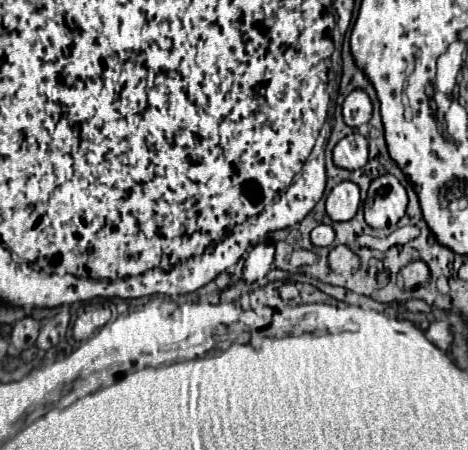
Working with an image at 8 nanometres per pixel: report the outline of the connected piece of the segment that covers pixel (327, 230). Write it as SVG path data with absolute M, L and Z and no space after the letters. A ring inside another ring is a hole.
M320 224L320 226L316 226L312 230L310 238L312 238L312 244L314 246L332 246L334 244L334 238L336 238L336 232L328 224Z

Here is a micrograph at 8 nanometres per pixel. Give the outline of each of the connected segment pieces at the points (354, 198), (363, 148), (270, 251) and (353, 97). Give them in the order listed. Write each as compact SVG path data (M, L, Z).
M350 180L336 184L326 198L326 212L334 222L352 220L358 208L360 208L360 188Z
M360 132L342 138L334 148L334 164L346 170L358 170L368 162L368 140Z
M258 242L250 250L250 254L244 262L244 280L246 282L258 282L268 274L268 270L272 268L272 262L274 262L274 250L276 248L272 242Z
M354 90L344 100L344 122L352 128L368 124L372 116L372 100L364 90Z

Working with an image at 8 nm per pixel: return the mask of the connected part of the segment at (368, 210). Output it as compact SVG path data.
M384 174L372 180L368 198L372 200L372 204L366 204L364 218L372 228L394 226L406 214L408 206L406 188L392 174Z

